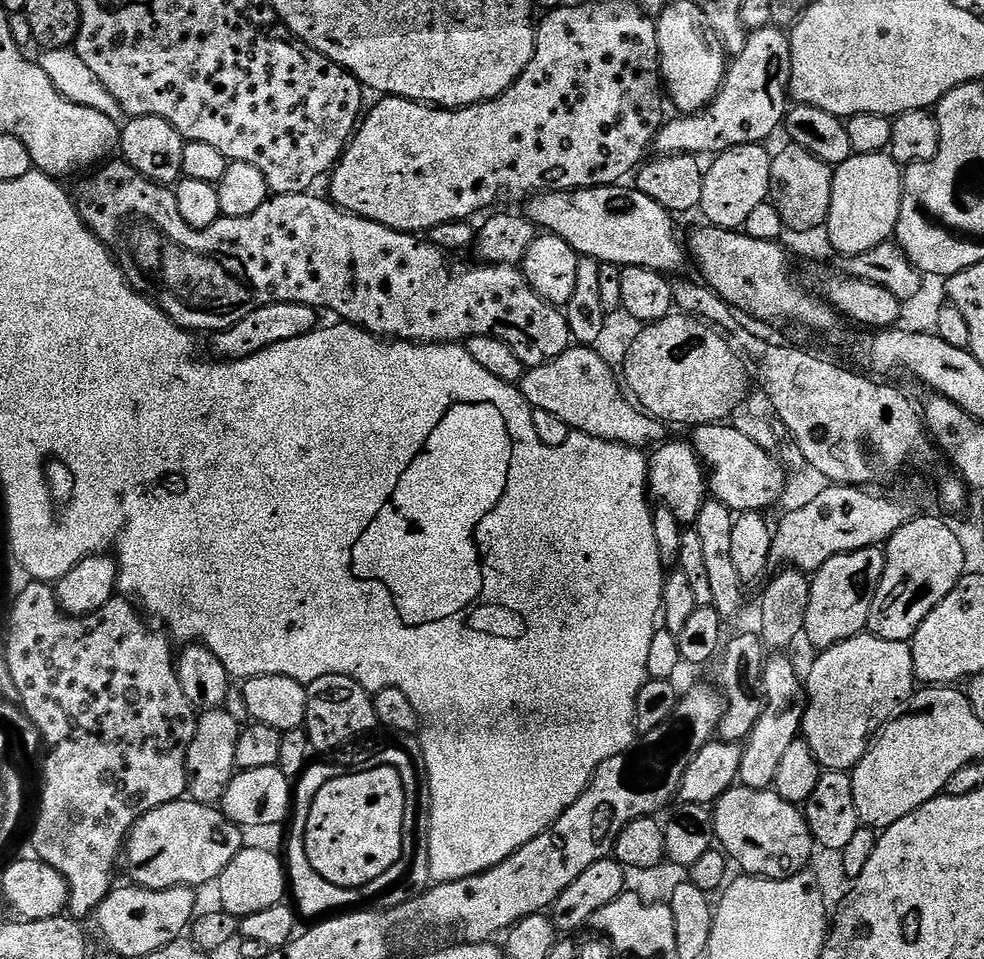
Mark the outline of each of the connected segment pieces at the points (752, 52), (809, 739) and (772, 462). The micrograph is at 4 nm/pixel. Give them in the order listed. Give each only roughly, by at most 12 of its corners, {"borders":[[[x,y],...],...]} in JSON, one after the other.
{"borders":[[[785,29],[748,32],[711,104],[660,125],[660,154],[767,141],[790,107]],[[861,634],[806,672],[802,740],[851,770],[917,691],[912,645]],[[728,422],[701,424],[694,447],[711,495],[763,513],[786,491],[773,453]]]}

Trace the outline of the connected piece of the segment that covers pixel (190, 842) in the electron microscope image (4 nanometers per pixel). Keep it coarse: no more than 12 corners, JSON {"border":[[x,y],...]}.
{"border":[[172,800],[128,833],[141,888],[217,879],[245,847],[219,807]]}

